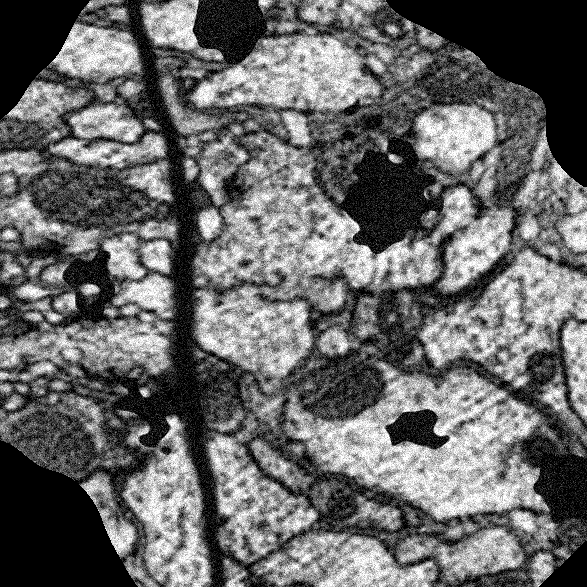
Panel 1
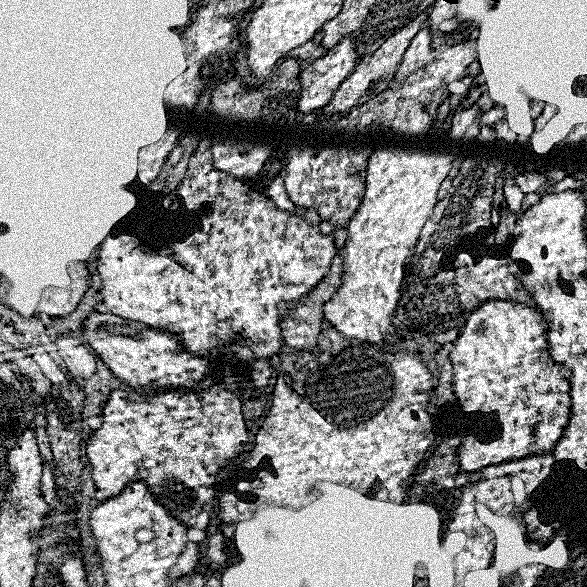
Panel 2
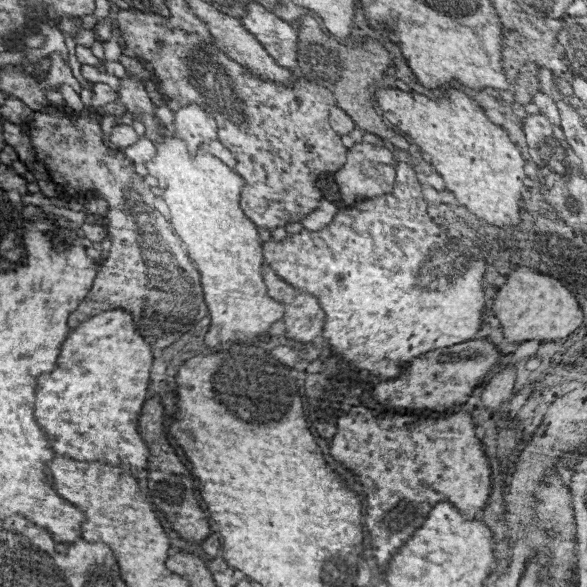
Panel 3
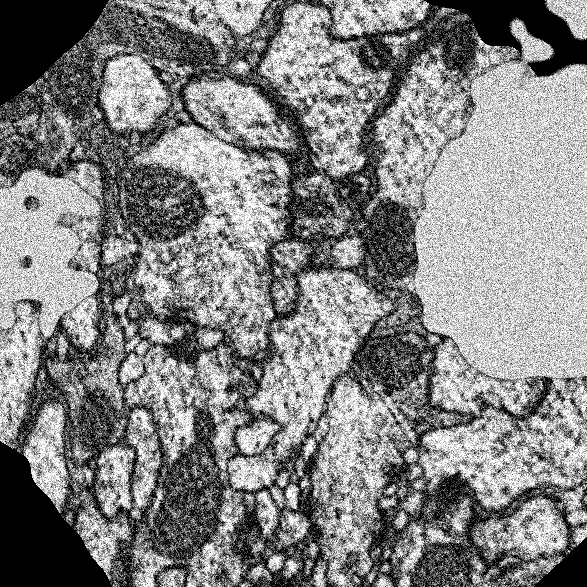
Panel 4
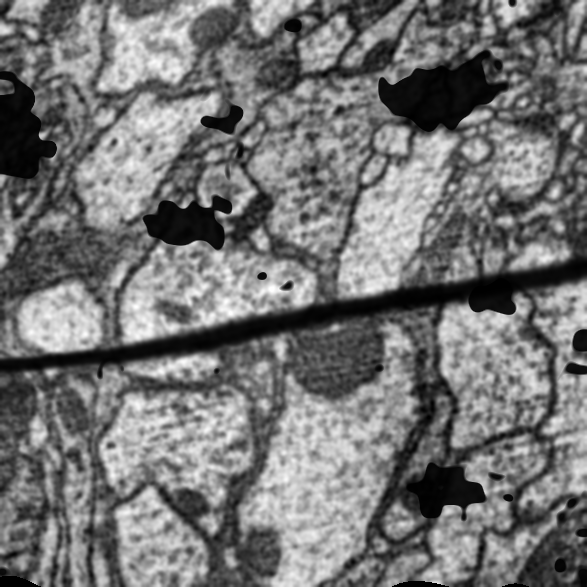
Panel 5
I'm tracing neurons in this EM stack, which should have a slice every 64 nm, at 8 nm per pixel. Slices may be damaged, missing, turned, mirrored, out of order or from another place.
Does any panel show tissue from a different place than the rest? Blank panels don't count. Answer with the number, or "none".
none

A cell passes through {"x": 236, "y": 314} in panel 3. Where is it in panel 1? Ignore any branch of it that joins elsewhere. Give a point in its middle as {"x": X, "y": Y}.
{"x": 271, "y": 340}

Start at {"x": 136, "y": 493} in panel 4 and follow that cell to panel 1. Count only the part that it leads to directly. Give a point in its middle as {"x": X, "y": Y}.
{"x": 151, "y": 147}

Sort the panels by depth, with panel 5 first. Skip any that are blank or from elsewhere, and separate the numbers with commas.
5, 2, 3, 1, 4

